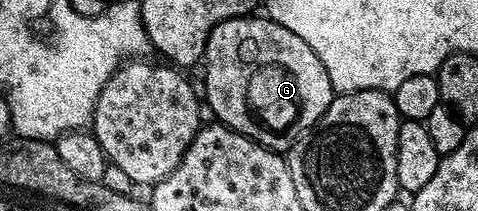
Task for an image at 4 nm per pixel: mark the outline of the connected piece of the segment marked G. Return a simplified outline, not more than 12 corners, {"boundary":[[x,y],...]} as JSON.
{"boundary":[[222,20],[202,94],[223,125],[284,152],[334,91],[302,36]]}

